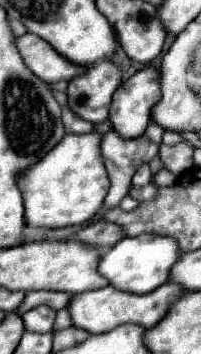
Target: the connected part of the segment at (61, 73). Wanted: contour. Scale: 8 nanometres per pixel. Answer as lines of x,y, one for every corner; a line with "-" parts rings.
31,33
17,37
17,49
19,49
27,69
47,83
57,83
61,79
69,81
75,75
85,71
85,67
77,67
77,65
69,63
67,59
61,59
61,55
57,51
53,51
53,47
47,41
43,41

